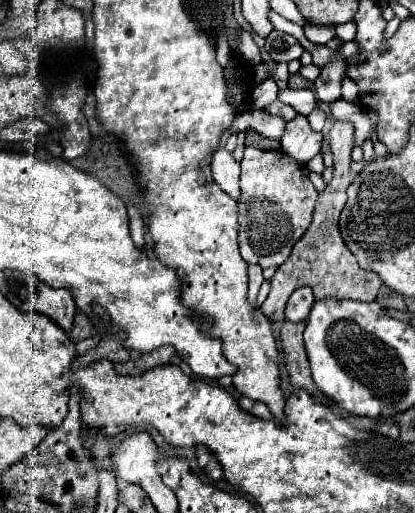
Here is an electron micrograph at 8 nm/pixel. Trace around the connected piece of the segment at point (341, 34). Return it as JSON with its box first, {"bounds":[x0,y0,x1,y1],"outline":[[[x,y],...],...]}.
{"bounds":[335,21,356,43],"outline":[[[353,21],[337,25],[335,28],[336,36],[340,38],[343,43],[354,40],[356,34],[356,25]]]}

